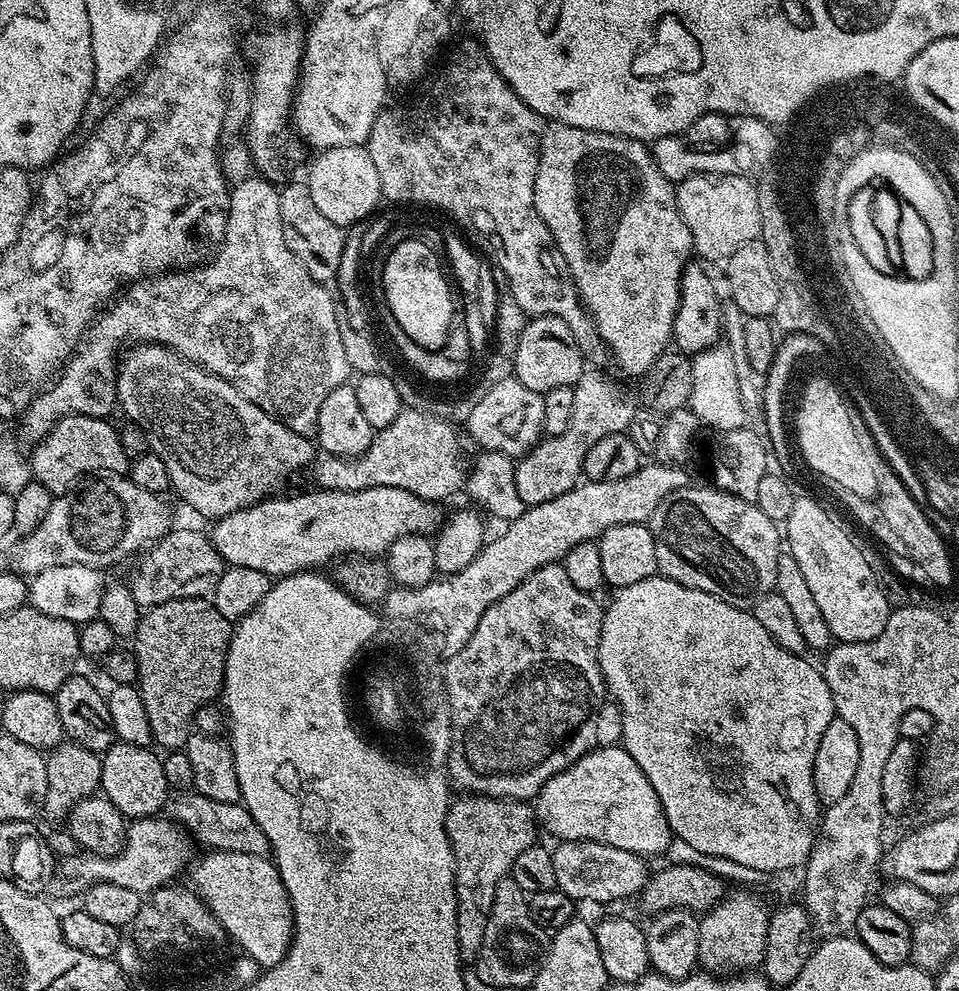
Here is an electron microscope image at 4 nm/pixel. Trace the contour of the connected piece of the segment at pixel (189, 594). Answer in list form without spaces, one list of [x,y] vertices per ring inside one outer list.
[[[173,527],[144,554],[137,562],[132,577],[126,580],[134,602],[138,602],[144,610],[162,602],[207,597],[218,586],[218,578],[226,567],[220,552],[212,545],[211,535],[207,531],[199,532],[196,528]]]

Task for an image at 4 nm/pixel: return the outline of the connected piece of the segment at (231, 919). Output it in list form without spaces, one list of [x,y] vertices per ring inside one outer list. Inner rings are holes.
[[[212,850],[207,855],[200,865],[197,863],[191,869],[191,887],[212,909],[230,940],[249,956],[245,956],[249,961],[260,963],[264,970],[280,964],[292,944],[294,917],[292,900],[275,863],[268,856],[241,852]]]

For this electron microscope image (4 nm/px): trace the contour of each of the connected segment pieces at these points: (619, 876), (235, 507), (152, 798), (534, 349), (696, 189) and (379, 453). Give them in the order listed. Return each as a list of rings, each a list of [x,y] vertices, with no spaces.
[[[561,840],[551,849],[554,862],[556,887],[571,900],[593,900],[596,904],[608,904],[623,896],[632,896],[647,884],[650,868],[641,857],[632,852],[618,850],[597,840]]]
[[[141,343],[123,353],[116,370],[116,398],[131,423],[142,426],[148,447],[166,462],[171,487],[204,516],[229,516],[252,504],[279,493],[295,472],[311,465],[313,441],[294,434],[280,420],[266,414],[253,400],[247,400],[234,385],[191,360],[164,347],[163,344]]]
[[[115,743],[107,752],[103,753],[100,765],[100,788],[102,796],[114,806],[125,818],[142,820],[146,816],[156,816],[164,803],[169,803],[170,789],[166,782],[166,770],[163,759],[155,756],[152,748],[139,748],[129,744]]]
[[[538,316],[529,319],[526,330],[522,330],[522,342],[518,342],[514,369],[515,379],[520,380],[522,386],[541,394],[554,390],[554,386],[573,386],[585,369],[586,357],[562,318]]]
[[[689,176],[687,180],[679,181],[676,188],[676,205],[682,214],[682,218],[686,222],[690,234],[692,235],[692,247],[697,257],[708,260],[720,260],[720,262],[727,261],[730,254],[734,254],[734,250],[738,250],[738,246],[742,246],[742,242],[750,242],[757,239],[761,235],[761,218],[759,210],[759,194],[757,192],[757,185],[753,183],[747,176]]]
[[[418,408],[403,409],[390,426],[381,429],[371,446],[359,457],[321,455],[315,461],[315,484],[319,489],[340,489],[347,492],[394,486],[410,490],[424,500],[443,501],[442,498],[454,493],[466,478],[460,464],[460,444],[454,432],[455,427],[448,421],[420,412]]]

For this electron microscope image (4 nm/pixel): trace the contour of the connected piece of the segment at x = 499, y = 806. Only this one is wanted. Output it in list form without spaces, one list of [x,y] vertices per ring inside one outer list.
[[[468,794],[447,805],[444,828],[452,843],[452,863],[456,865],[456,927],[479,929],[488,919],[494,890],[501,878],[511,873],[514,858],[537,843],[538,817],[531,803]]]

